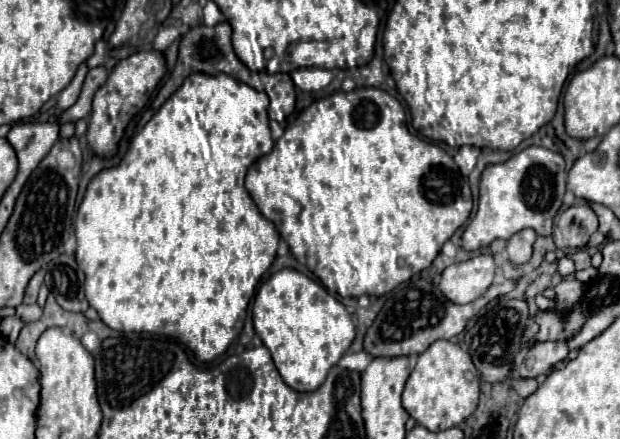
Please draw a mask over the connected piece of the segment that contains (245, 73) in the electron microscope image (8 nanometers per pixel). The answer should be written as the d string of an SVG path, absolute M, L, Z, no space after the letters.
M224 21L224 23L218 23L216 27L196 25L196 27L192 27L188 33L184 33L184 35L182 35L182 41L180 41L180 53L178 53L176 67L174 67L174 71L170 73L168 81L166 81L166 83L160 87L160 91L156 93L156 97L154 97L154 101L150 103L150 107L152 107L152 109L158 109L158 107L180 87L180 83L184 81L184 77L188 77L190 73L206 73L206 75L226 73L226 75L232 75L232 77L238 79L238 81L248 83L252 71L234 55L230 35L232 35L232 29L230 29L230 23L226 23L226 21Z

